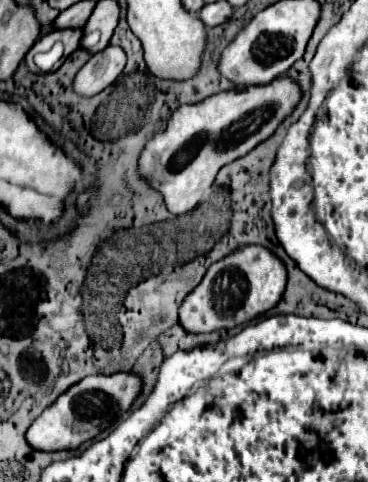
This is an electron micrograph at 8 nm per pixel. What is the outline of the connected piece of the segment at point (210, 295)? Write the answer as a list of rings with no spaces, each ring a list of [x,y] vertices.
[[[244,244],[208,268],[202,284],[192,290],[180,306],[180,324],[188,332],[212,332],[218,328],[234,328],[268,312],[278,304],[286,288],[286,268],[278,256],[258,244]]]

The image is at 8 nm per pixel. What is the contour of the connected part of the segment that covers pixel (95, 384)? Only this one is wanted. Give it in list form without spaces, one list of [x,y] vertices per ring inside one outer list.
[[[112,374],[112,376],[88,376],[66,390],[56,402],[52,402],[28,428],[26,440],[32,448],[54,452],[54,450],[68,450],[78,448],[86,440],[98,436],[104,428],[108,428],[122,412],[126,412],[134,398],[142,388],[142,380],[134,374]]]

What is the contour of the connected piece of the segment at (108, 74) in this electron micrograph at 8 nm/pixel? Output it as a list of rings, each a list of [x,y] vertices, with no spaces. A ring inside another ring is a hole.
[[[108,46],[106,50],[94,54],[76,74],[72,90],[78,96],[94,96],[110,86],[124,70],[126,54],[120,46]]]

